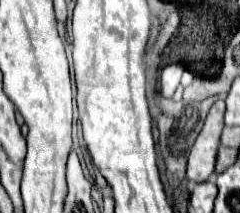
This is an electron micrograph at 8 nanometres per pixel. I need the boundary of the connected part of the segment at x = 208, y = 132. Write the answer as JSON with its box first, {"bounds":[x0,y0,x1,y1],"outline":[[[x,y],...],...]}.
{"bounds":[186,99,224,183],"outline":[[[218,99],[212,109],[208,111],[208,117],[204,121],[202,131],[198,133],[186,165],[186,179],[194,183],[208,181],[214,173],[216,153],[220,147],[220,133],[224,129],[224,101]]]}

